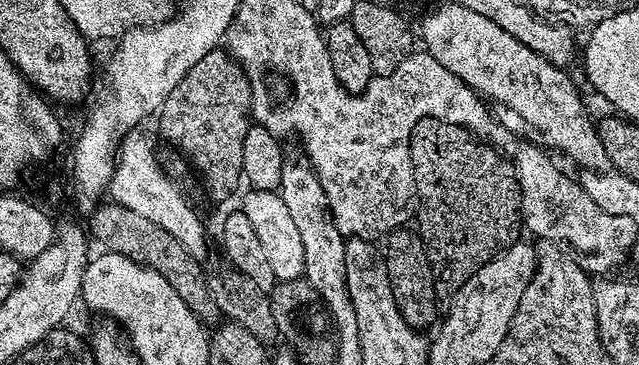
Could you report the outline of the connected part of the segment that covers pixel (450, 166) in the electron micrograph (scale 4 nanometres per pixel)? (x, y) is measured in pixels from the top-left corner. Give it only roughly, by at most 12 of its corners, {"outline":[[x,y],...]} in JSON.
{"outline":[[446,120],[417,126],[413,171],[440,202],[418,233],[455,292],[521,241],[516,167]]}

